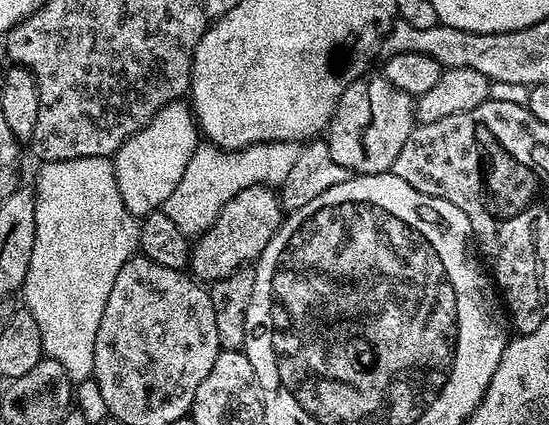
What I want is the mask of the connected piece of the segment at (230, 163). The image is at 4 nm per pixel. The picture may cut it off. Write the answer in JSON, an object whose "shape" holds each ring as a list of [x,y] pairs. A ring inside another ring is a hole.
{"shape":[[[267,141],[237,151],[223,151],[209,143],[199,144],[184,171],[184,179],[176,183],[176,191],[168,195],[161,212],[166,213],[187,238],[197,239],[214,228],[222,208],[237,193],[253,185],[281,186],[282,181],[288,179],[289,169],[296,164],[298,150],[299,146],[293,141]]]}

